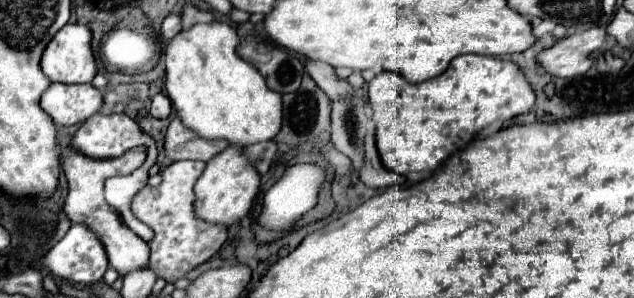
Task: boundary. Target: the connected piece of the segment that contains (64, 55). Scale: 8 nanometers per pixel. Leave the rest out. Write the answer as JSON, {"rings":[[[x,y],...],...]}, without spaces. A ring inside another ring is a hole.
{"rings":[[[66,24],[46,46],[40,66],[52,82],[86,80],[96,74],[96,62],[90,48],[90,28],[82,24]]]}

